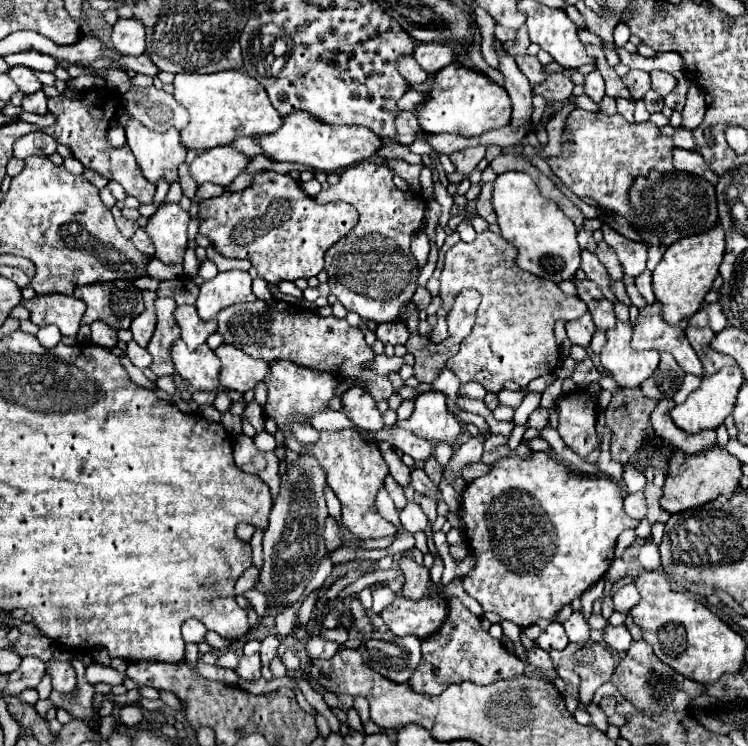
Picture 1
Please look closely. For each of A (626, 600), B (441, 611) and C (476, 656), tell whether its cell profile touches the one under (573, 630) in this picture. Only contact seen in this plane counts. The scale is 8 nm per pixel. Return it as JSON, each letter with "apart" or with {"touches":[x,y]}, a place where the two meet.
{"A":"apart","B":"apart","C":"apart"}

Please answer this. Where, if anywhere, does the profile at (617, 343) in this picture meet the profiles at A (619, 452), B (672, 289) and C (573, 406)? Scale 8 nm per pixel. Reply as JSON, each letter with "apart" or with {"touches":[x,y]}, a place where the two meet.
{"A":{"touches":[631,387]},"B":"apart","C":"apart"}

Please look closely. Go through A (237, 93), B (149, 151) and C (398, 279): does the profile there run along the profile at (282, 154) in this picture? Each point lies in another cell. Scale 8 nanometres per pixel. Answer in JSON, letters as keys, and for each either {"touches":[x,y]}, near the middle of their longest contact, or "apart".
{"A":{"touches":[272,132]},"B":"apart","C":{"touches":[354,164]}}

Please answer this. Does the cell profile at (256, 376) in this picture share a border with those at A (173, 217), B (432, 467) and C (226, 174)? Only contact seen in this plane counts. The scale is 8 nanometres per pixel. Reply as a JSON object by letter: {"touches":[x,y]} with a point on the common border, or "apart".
{"A":"apart","B":"apart","C":"apart"}

